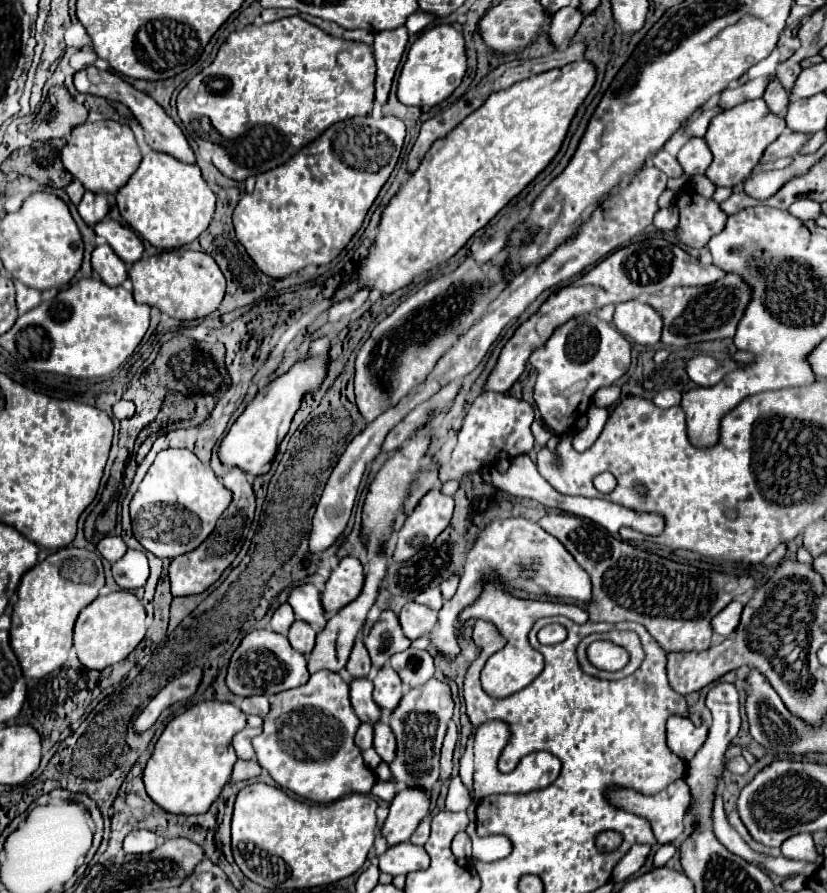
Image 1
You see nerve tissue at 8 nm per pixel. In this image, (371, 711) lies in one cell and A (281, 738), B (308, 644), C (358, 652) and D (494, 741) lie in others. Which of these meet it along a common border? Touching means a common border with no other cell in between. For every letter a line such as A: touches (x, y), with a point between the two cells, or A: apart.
A: touches (351, 703)
B: apart
C: touches (360, 677)
D: apart

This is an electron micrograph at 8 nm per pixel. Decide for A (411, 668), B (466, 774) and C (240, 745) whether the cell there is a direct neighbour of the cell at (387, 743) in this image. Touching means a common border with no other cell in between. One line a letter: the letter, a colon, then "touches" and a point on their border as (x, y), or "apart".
A: apart
B: apart
C: apart

